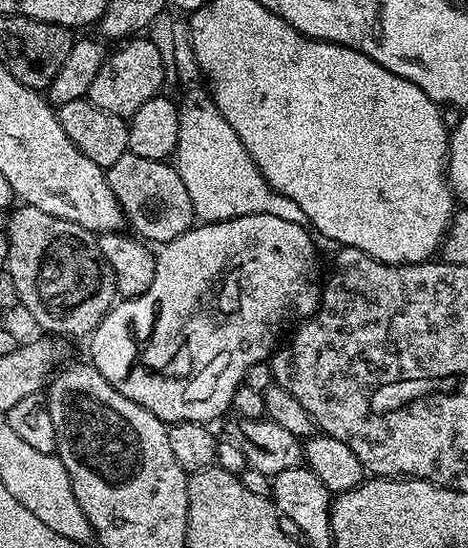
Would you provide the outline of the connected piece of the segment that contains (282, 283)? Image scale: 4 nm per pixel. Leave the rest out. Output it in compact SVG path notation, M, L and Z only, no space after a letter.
M246 214L242 218L204 222L199 226L189 228L178 238L163 245L156 252L154 282L150 282L150 290L146 290L146 294L141 296L129 296L114 303L90 335L90 362L100 371L102 378L106 378L106 382L110 382L110 386L114 386L118 394L130 398L130 402L138 402L138 406L150 410L150 414L163 420L165 425L178 422L208 424L218 419L224 411L227 413L232 407L234 394L244 383L246 370L250 370L252 364L265 363L271 357L278 344L276 335L279 334L284 319L291 314L292 307L296 304L296 312L300 318L307 318L315 314L316 307L320 304L322 284L319 279L316 281L318 249L313 233L305 225L285 222L282 218L274 218L274 214Z

